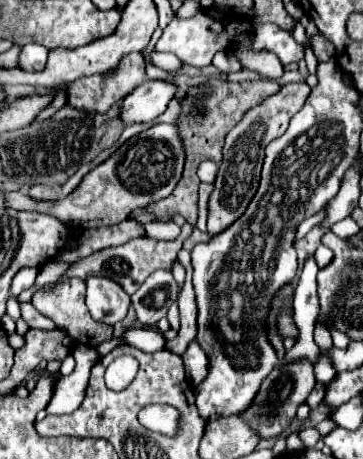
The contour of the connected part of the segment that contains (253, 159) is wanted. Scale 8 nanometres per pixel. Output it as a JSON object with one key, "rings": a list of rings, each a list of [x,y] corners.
{"rings":[[[305,82],[281,86],[281,90],[277,94],[269,96],[263,104],[251,108],[243,116],[243,120],[227,134],[225,148],[223,148],[223,162],[219,168],[219,178],[215,182],[215,190],[209,200],[209,222],[207,224],[209,224],[211,236],[217,236],[217,232],[223,232],[225,228],[229,228],[229,224],[233,224],[233,220],[243,216],[243,212],[249,206],[249,200],[253,200],[253,196],[257,192],[257,184],[261,180],[265,146],[273,138],[277,138],[285,132],[285,128],[289,126],[289,120],[305,104],[305,98],[309,96],[309,92],[311,92],[311,88]]]}

